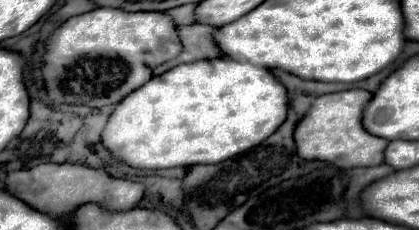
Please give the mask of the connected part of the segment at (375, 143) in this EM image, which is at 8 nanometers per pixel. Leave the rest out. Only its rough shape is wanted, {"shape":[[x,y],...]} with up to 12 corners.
{"shape":[[366,90],[318,96],[294,130],[302,160],[384,162],[360,122]]}

